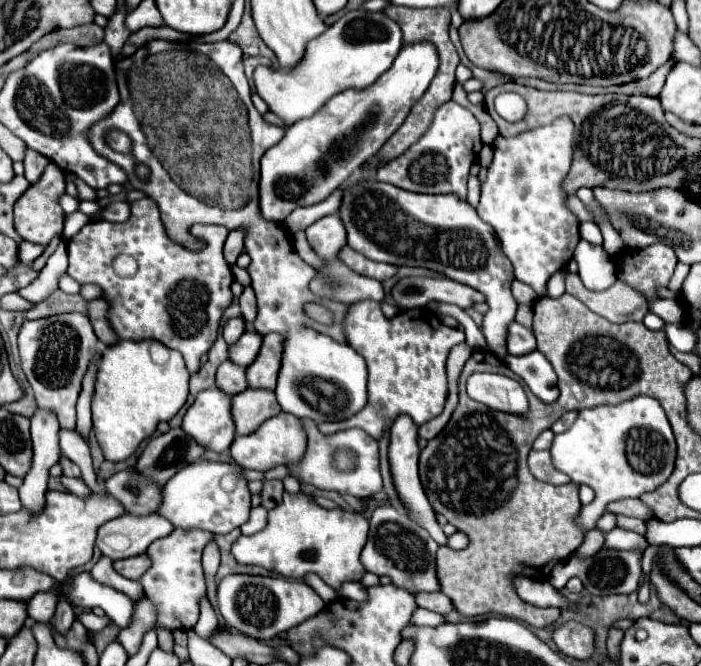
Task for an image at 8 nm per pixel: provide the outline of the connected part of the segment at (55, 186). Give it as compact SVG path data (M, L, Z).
M50 164L38 182L30 184L30 188L18 198L13 207L14 227L22 239L34 244L48 244L54 236L62 234L64 228L64 210L60 208L58 200L66 192L66 180L56 164Z

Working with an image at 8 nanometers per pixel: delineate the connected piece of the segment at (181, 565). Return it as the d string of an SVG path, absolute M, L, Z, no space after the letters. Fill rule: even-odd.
M192 528L192 530L174 530L172 534L158 538L152 542L146 550L146 554L152 558L152 568L140 578L140 584L144 586L146 596L156 604L158 608L158 624L164 628L176 628L176 630L190 630L194 628L200 608L198 600L200 596L206 596L206 582L204 582L204 570L202 570L202 550L214 536L206 530Z

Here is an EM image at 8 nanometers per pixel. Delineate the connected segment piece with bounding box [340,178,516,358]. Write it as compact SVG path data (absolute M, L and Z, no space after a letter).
M370 178L348 182L340 206L340 218L348 232L348 246L366 258L396 266L430 268L484 292L490 306L482 324L488 350L498 358L508 354L506 332L516 314L516 300L510 290L514 280L512 264L504 256L492 226L480 220L466 200L460 200L456 194L414 194Z

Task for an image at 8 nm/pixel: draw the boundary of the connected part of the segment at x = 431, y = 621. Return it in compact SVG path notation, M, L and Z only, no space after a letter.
M416 608L416 612L412 614L410 626L438 626L440 622L444 622L444 618L436 612L424 610L424 608Z

